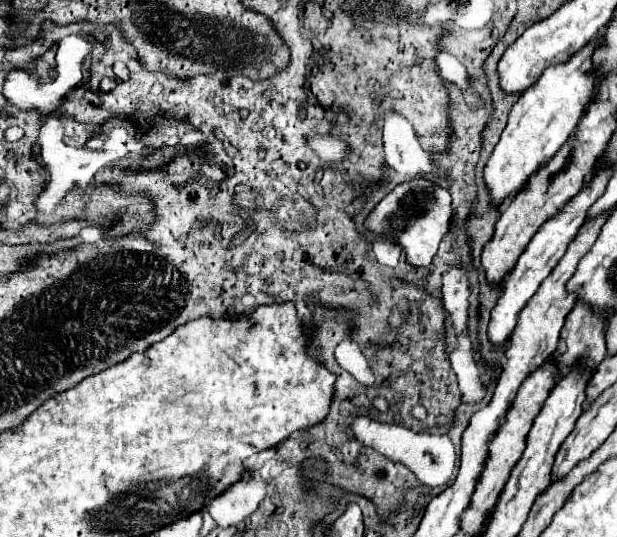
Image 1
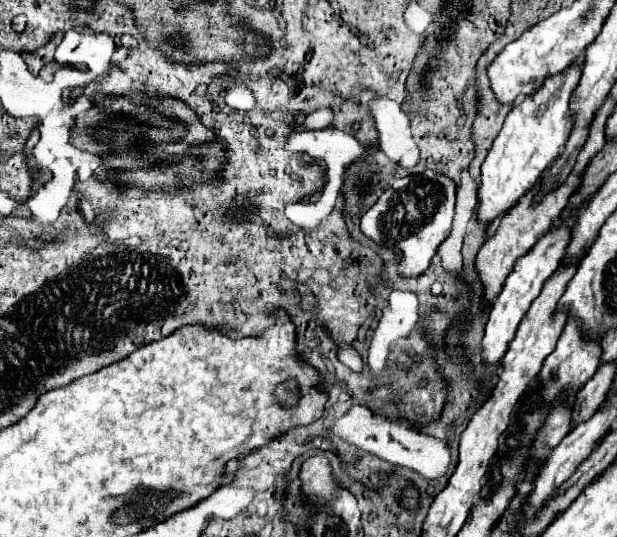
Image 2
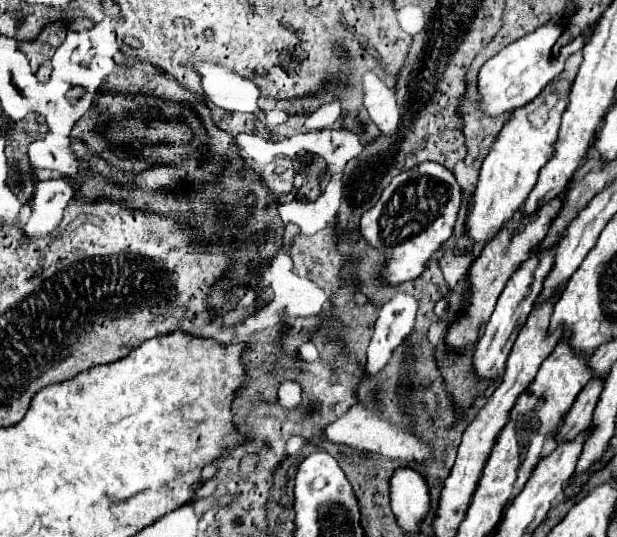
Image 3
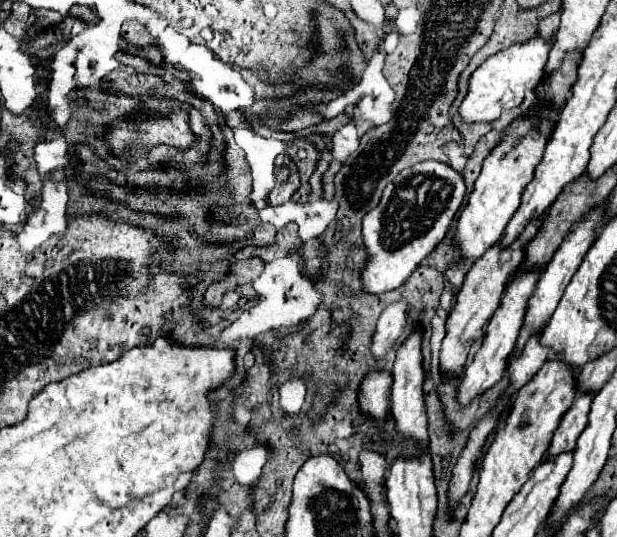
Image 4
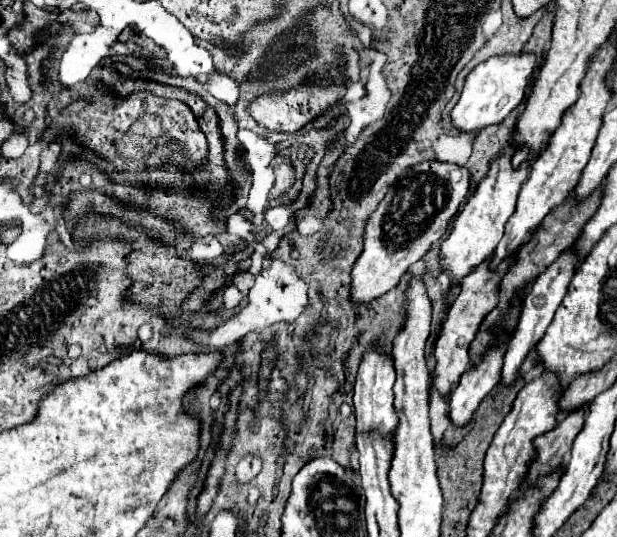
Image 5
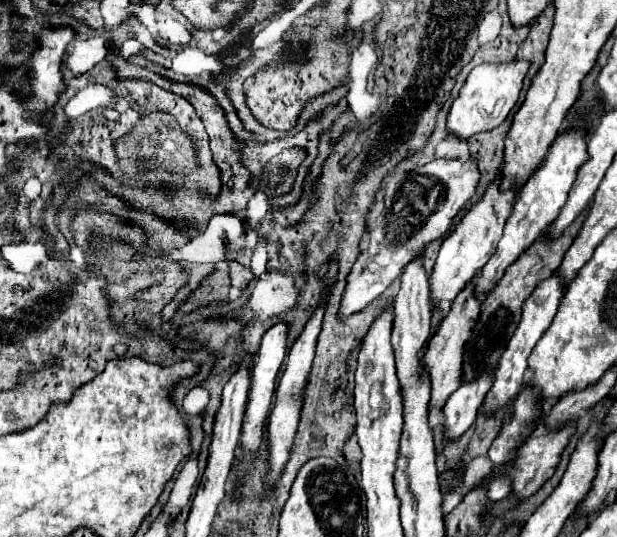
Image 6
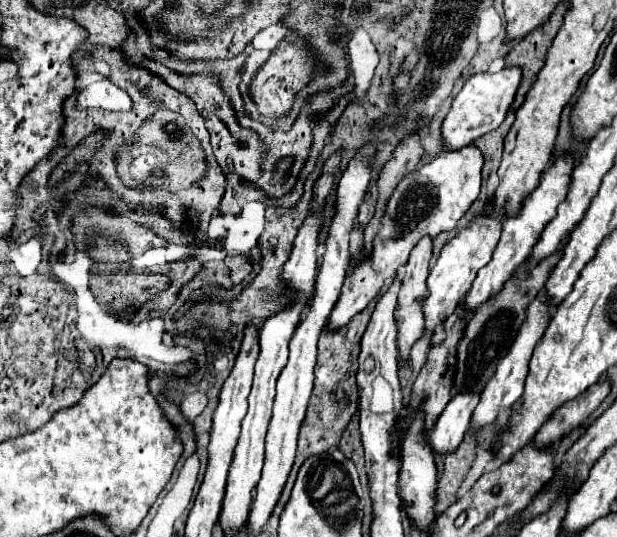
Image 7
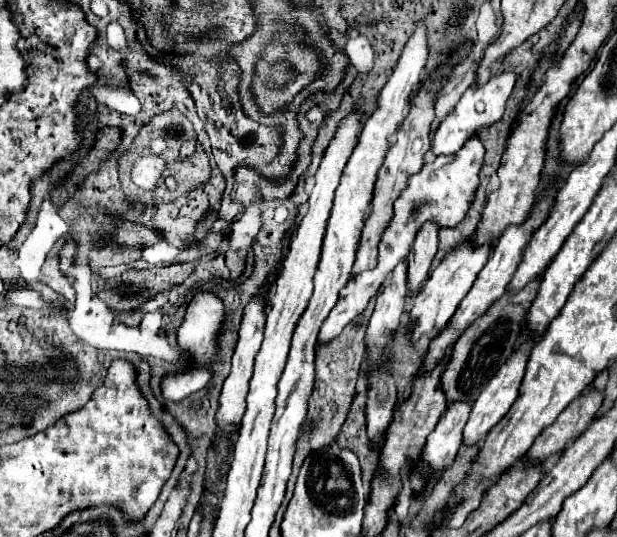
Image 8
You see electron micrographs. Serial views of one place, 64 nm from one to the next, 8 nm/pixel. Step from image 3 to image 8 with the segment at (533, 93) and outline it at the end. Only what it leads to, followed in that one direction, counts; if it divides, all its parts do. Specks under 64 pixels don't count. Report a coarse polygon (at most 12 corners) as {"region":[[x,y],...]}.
{"region":[[514,74],[470,86],[440,122],[430,154],[454,154],[500,120]]}

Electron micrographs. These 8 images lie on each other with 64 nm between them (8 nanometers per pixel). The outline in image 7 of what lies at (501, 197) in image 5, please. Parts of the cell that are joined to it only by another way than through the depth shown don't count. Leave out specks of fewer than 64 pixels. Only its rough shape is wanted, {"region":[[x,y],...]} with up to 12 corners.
{"region":[[486,206],[442,248],[420,306],[434,332],[472,288],[500,238]]}

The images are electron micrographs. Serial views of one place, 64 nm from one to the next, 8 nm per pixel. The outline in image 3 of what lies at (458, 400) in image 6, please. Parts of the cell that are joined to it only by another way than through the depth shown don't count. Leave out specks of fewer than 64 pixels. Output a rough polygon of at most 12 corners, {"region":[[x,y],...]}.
{"region":[[554,252],[532,254],[508,280],[472,364],[494,380],[532,312]]}

